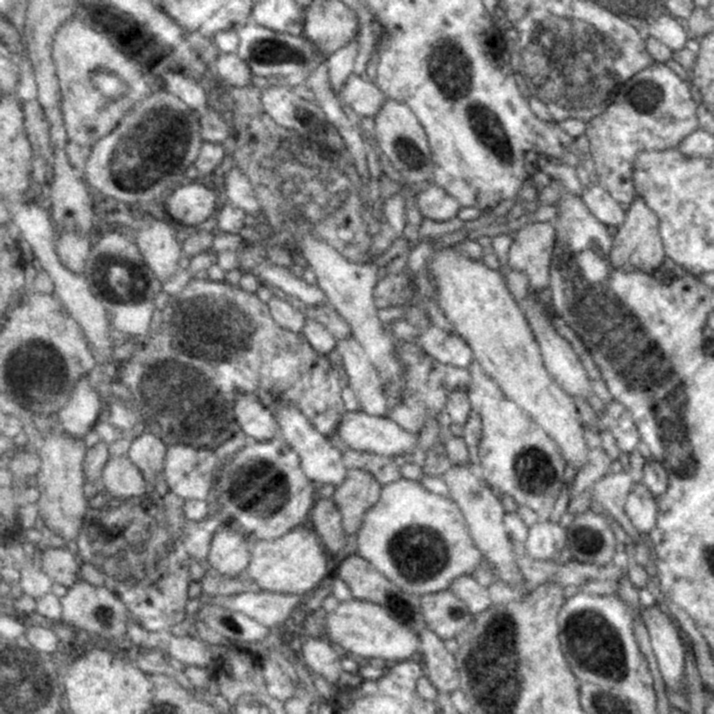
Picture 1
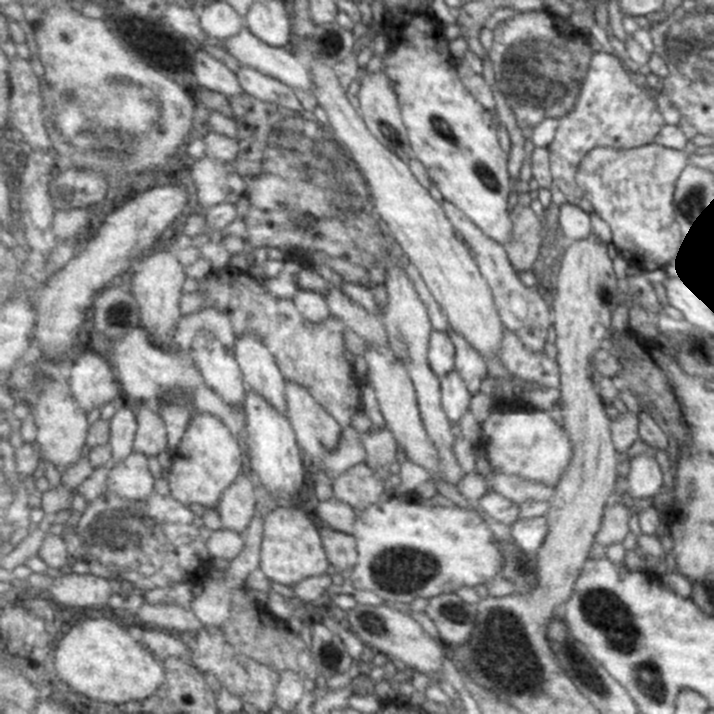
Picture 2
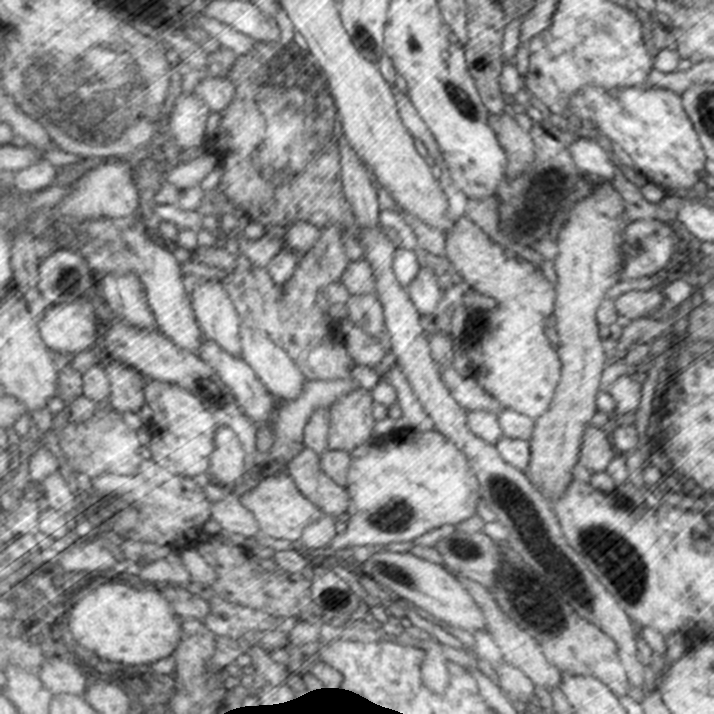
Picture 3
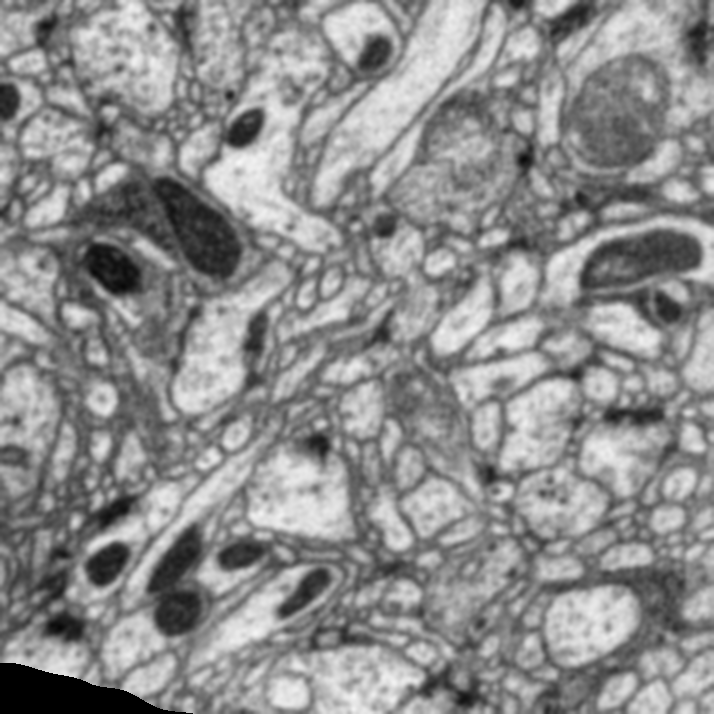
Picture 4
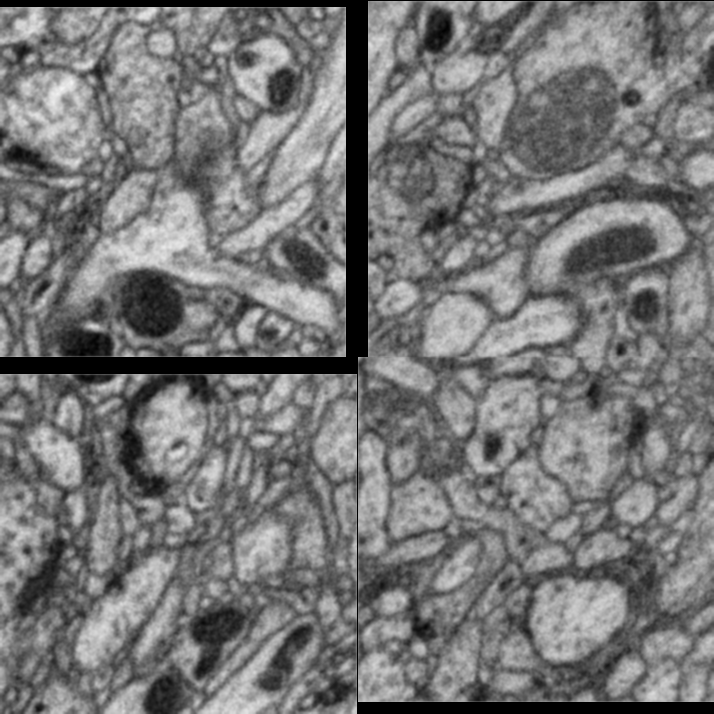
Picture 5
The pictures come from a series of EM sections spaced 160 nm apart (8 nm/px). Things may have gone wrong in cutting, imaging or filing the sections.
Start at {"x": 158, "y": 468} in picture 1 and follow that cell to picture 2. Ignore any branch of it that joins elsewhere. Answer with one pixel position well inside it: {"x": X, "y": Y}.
{"x": 151, "y": 439}

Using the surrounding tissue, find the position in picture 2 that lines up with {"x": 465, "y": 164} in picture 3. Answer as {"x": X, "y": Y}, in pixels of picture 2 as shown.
{"x": 489, "y": 247}

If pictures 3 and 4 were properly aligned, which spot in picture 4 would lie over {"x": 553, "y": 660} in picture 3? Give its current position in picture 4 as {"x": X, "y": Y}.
{"x": 172, "y": 656}

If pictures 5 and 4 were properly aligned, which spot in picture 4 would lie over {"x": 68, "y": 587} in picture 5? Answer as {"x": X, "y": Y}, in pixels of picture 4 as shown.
{"x": 89, "y": 501}

